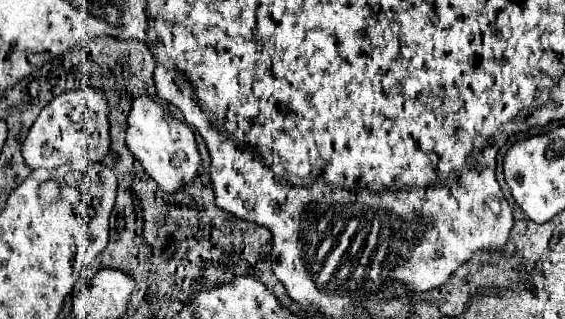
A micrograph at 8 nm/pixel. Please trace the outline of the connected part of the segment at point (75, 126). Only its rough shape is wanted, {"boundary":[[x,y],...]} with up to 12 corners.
{"boundary":[[99,89],[49,101],[27,137],[31,169],[101,161],[109,105]]}

